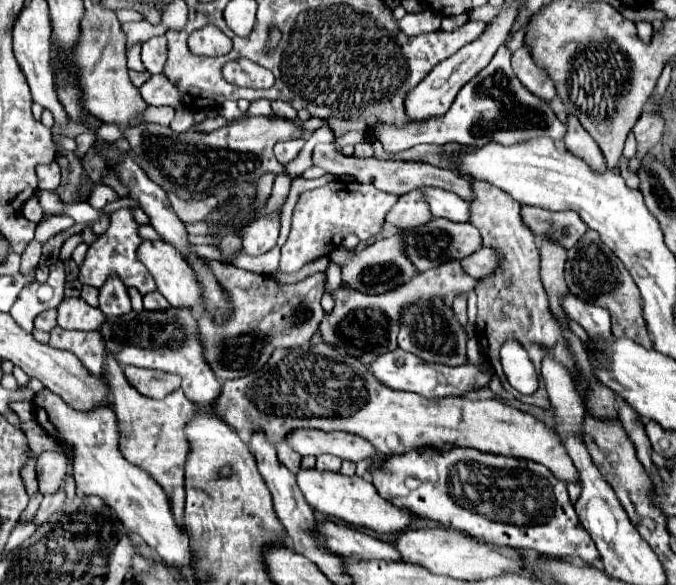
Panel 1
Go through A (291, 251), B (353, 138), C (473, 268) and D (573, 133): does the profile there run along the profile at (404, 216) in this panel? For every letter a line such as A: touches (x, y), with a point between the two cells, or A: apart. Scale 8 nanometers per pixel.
A: touches (390, 209)
B: apart
C: apart
D: apart

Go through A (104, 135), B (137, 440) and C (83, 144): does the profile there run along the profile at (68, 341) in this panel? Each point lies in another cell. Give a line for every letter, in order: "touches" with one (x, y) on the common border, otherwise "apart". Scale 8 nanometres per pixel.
A: apart
B: touches (105, 363)
C: apart

